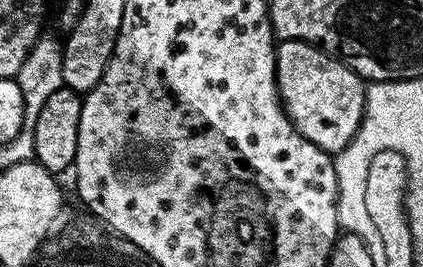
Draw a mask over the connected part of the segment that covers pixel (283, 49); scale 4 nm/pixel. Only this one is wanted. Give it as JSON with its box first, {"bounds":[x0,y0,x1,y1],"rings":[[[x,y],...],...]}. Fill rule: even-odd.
{"bounds":[276,39,366,157],"rings":[[[285,39],[276,45],[276,88],[280,94],[280,103],[284,106],[291,119],[294,129],[318,145],[318,149],[328,152],[335,157],[350,143],[354,133],[360,128],[364,120],[364,106],[366,105],[366,83],[354,69],[350,69],[340,59],[328,55],[315,43]]]}

